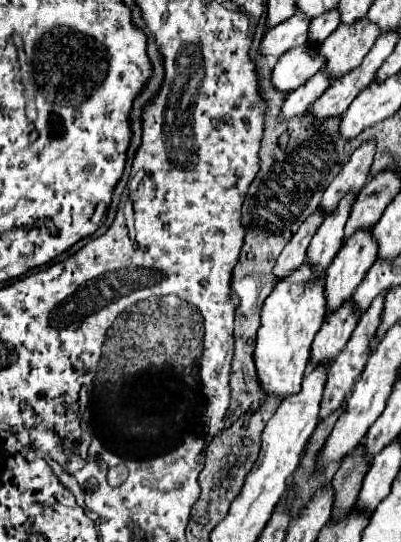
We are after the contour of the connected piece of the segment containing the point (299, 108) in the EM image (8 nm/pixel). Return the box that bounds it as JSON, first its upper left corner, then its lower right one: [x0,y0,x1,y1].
[281,70,331,118]

